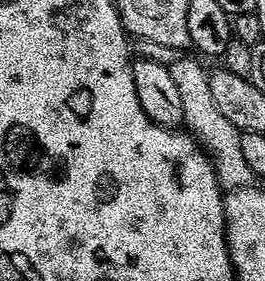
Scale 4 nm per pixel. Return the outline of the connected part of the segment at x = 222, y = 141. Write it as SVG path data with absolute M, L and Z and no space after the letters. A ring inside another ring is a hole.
M185 57L176 60L171 68L174 83L178 85L178 93L182 97L182 113L187 130L199 140L205 152L210 153L215 166L218 168L218 178L221 184L239 184L241 182L240 174L245 174L248 171L240 148L242 132L230 123L229 118L214 103L213 94L210 93L210 85L208 84L209 72L204 71L202 64L195 63L192 59L185 59Z

